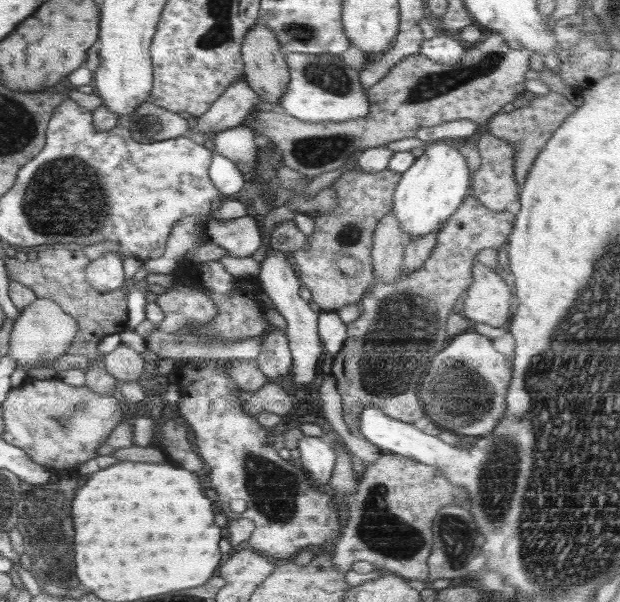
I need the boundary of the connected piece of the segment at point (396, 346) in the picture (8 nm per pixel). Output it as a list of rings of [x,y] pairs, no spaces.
[[[468,195],[440,228],[433,252],[419,270],[415,270],[413,274],[402,273],[396,284],[377,281],[377,284],[363,296],[362,314],[357,320],[346,325],[346,340],[342,350],[335,355],[331,370],[336,388],[342,396],[343,418],[351,434],[361,437],[359,414],[369,406],[375,406],[385,416],[391,416],[407,424],[414,424],[423,418],[425,412],[418,397],[418,389],[422,377],[428,371],[425,364],[441,350],[441,346],[447,340],[447,334],[443,332],[446,330],[447,316],[459,308],[460,300],[473,280],[471,268],[477,261],[477,254],[485,248],[493,250],[504,248],[513,230],[515,217],[506,210],[499,212],[489,210],[477,198]]]

